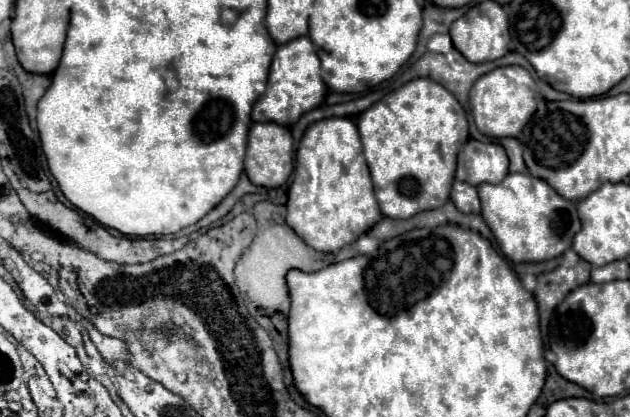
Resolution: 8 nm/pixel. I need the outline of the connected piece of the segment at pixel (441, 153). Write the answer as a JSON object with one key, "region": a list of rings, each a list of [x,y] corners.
{"region":[[[415,78],[365,110],[357,128],[383,216],[405,220],[449,200],[457,155],[469,139],[463,108],[449,90],[435,80]]]}

